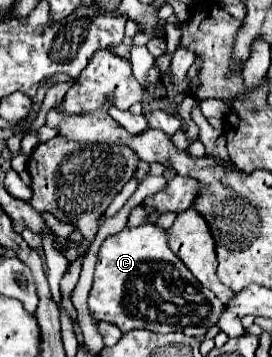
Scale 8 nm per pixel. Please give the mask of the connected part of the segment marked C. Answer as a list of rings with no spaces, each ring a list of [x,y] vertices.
[[[144,223],[104,239],[88,297],[88,311],[96,321],[114,323],[122,333],[148,329],[154,333],[178,331],[190,337],[204,337],[208,327],[216,325],[222,315],[224,303],[210,291],[202,291],[200,281],[168,249],[164,233],[154,223]]]

